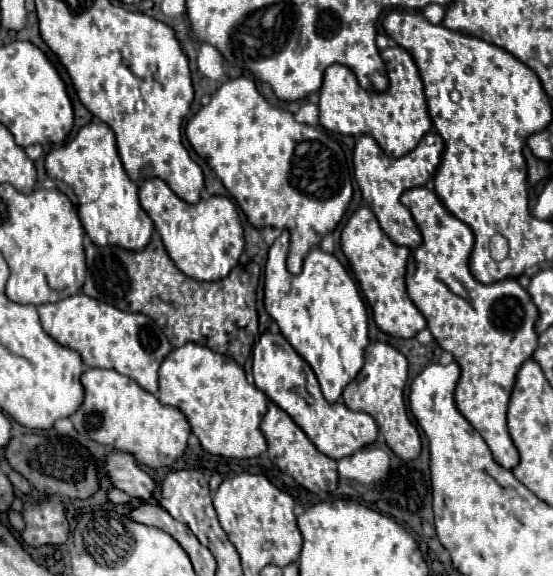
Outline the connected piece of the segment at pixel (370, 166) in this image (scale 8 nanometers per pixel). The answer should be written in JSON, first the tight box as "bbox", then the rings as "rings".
{"bbox":[353,133,445,249],"rings":[[[427,133],[411,153],[395,159],[395,157],[385,155],[383,149],[377,145],[377,141],[373,141],[373,137],[369,137],[369,135],[361,135],[355,143],[353,165],[355,165],[355,179],[359,183],[363,199],[375,213],[381,229],[397,245],[405,245],[409,249],[415,249],[421,245],[421,233],[411,217],[411,211],[399,201],[399,197],[403,191],[407,191],[411,187],[425,185],[435,175],[439,161],[441,161],[443,147],[445,147],[445,141],[441,135]]]}

